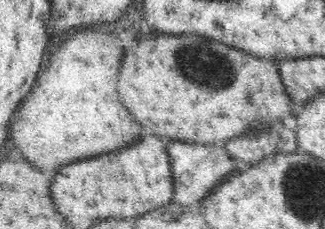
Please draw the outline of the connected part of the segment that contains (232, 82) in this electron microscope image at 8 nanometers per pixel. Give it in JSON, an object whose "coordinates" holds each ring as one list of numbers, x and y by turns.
{"coordinates":[[141,30,138,34,131,34,127,36,127,42,124,44,128,47,124,51,124,59,122,59,122,67,120,67,120,77,118,77,118,95,122,99,122,103,126,105,126,109,134,115,134,119,140,123,140,125,146,125,144,133,142,135,158,135,158,137,170,137,170,140,180,140,181,142,194,142,195,144,220,144,223,145,226,141,234,138,239,138,242,134,252,131,254,125,260,123,270,123,271,121,285,121,290,124,294,122,293,116,298,105,294,105,286,93,284,84,282,83,280,72,278,71,277,64,274,65,272,61,266,61,266,59,260,59,260,57,254,57,254,55,248,55,248,53,242,53,238,49,232,49,232,47,226,47,218,41,210,40,206,37,200,37,198,34,160,34,146,30]]}

